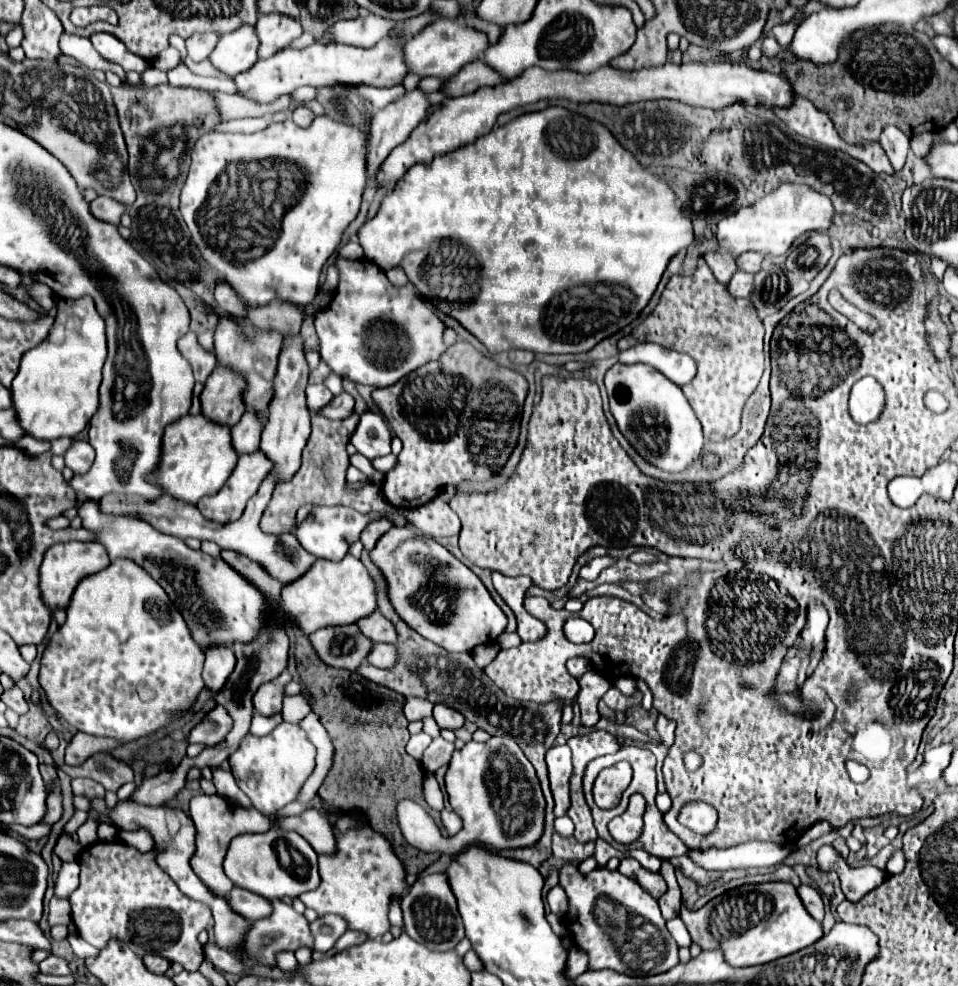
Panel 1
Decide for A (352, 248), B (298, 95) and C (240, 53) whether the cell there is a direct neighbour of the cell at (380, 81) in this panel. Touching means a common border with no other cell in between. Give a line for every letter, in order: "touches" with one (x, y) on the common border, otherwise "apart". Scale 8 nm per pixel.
A: apart
B: touches (303, 86)
C: touches (245, 69)

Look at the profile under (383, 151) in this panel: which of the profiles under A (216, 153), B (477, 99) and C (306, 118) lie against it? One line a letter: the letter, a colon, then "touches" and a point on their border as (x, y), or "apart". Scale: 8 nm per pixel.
A: touches (366, 149)
B: touches (402, 142)
C: apart

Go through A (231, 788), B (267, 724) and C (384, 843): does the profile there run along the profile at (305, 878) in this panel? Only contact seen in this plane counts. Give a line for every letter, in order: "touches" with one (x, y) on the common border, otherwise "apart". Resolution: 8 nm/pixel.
A: apart
B: apart
C: touches (319, 879)

